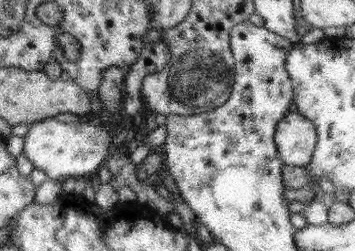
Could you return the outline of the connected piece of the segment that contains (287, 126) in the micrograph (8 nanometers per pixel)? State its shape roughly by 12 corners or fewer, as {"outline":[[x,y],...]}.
{"outline":[[292,112],[282,117],[274,142],[285,165],[312,161],[318,133]]}

